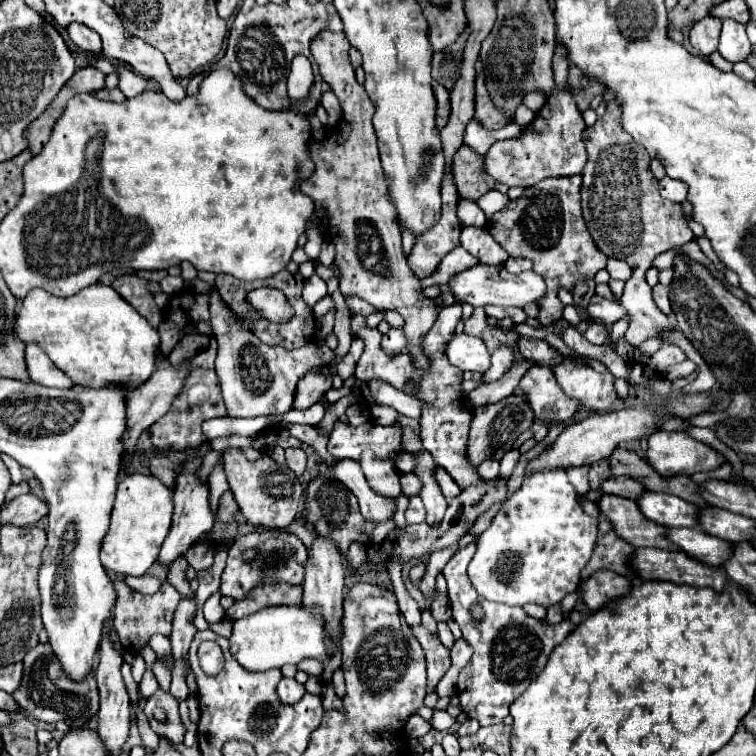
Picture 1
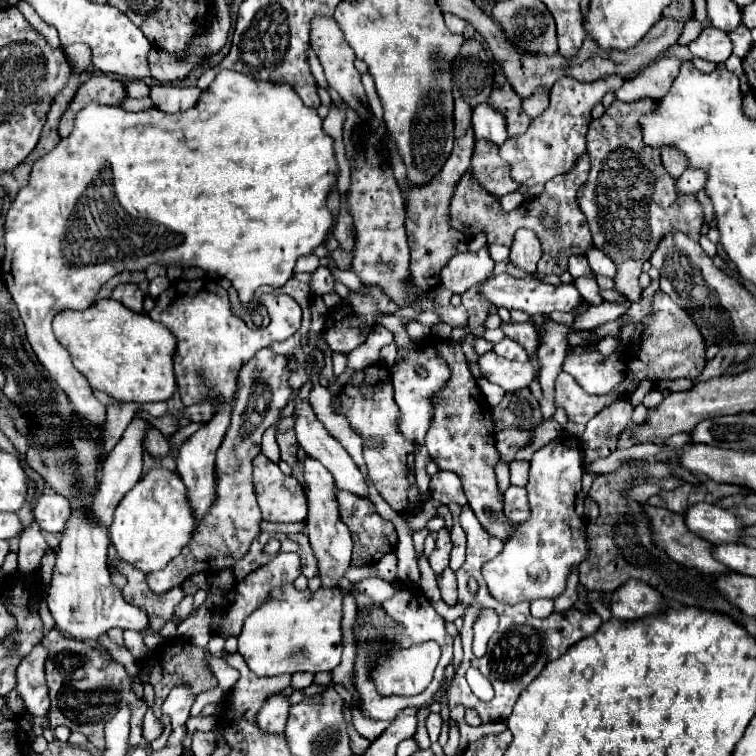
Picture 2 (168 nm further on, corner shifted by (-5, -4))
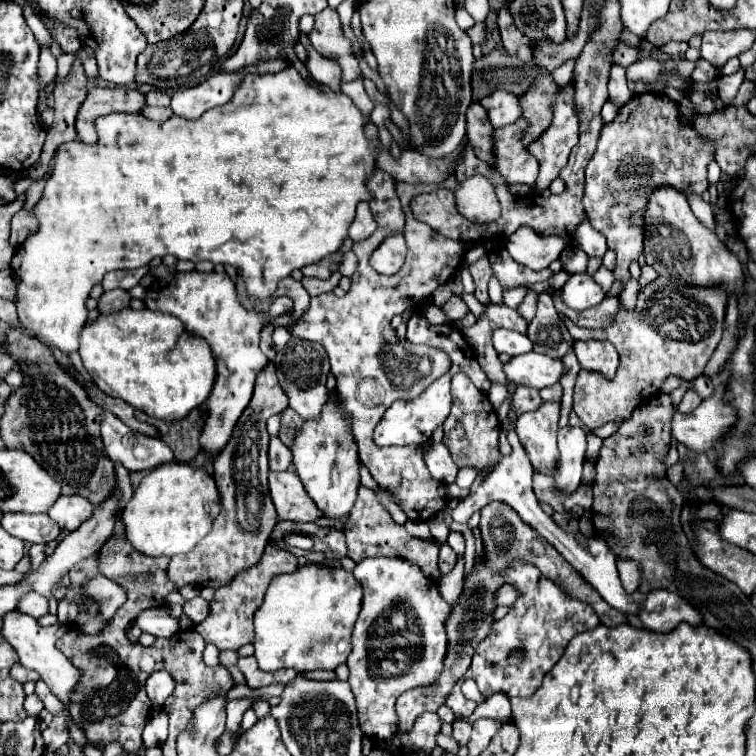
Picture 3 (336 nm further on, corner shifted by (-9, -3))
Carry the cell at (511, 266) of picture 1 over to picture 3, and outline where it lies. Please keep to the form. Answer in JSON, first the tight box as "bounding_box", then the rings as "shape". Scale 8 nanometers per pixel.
{"bounding_box":[504,227,568,269],"shape":[[[520,227],[504,241],[504,247],[518,263],[530,269],[542,269],[566,251],[568,239],[558,235],[540,237],[536,231],[530,231],[530,227]]]}

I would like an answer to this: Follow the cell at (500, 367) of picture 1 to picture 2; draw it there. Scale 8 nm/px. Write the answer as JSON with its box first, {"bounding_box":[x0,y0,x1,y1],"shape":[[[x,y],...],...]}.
{"bounding_box":[494,338,528,362],"shape":[[[504,338],[502,342],[494,344],[494,352],[496,352],[498,356],[504,356],[504,358],[514,360],[514,362],[526,362],[526,360],[528,360],[526,350],[524,350],[518,342],[514,342],[514,340],[510,340],[510,338]]]}

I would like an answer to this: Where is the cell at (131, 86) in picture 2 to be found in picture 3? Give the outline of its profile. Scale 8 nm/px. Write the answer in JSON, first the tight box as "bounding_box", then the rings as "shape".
{"bounding_box":[146,91,170,107],"shape":[[[150,91],[150,93],[146,93],[146,103],[148,103],[148,105],[168,107],[168,105],[170,105],[170,95],[164,93],[164,91]]]}

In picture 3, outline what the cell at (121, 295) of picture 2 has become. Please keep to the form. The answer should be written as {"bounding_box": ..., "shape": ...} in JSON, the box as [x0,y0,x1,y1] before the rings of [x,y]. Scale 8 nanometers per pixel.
{"bounding_box":[98,289,130,313],"shape":[[[124,289],[106,291],[106,293],[98,299],[98,311],[100,311],[100,313],[120,311],[120,309],[128,307],[128,303],[130,303],[130,295],[128,295]]]}

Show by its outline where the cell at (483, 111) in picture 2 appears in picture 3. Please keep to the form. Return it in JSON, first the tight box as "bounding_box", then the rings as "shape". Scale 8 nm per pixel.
{"bounding_box":[480,89,522,129],"shape":[[[504,89],[492,91],[490,95],[482,97],[480,103],[486,107],[494,129],[510,125],[510,123],[514,123],[514,119],[518,119],[522,115],[520,105],[518,105],[518,97],[510,91],[504,91]]]}

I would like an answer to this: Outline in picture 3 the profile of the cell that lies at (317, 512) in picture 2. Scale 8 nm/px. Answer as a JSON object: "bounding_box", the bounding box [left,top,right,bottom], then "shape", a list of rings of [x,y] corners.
{"bounding_box":[290,391,360,519],"shape":[[[338,391],[330,395],[318,419],[304,421],[304,425],[296,429],[290,451],[294,457],[292,463],[296,467],[296,473],[306,493],[314,499],[320,511],[332,519],[348,515],[360,487],[360,457],[356,439],[352,435],[352,415],[342,405]]]}

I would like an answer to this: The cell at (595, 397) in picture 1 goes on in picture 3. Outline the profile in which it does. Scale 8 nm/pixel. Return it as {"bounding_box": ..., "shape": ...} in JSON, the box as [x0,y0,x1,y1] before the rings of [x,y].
{"bounding_box":[574,341,618,377],"shape":[[[576,341],[574,353],[582,369],[598,371],[606,377],[612,377],[618,369],[618,353],[610,341]]]}

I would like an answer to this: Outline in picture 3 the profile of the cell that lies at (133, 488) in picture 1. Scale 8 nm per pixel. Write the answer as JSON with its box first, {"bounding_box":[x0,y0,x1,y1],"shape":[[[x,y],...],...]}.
{"bounding_box":[122,461,222,557],"shape":[[[172,461],[156,467],[140,481],[134,497],[122,513],[122,521],[126,527],[126,539],[136,551],[150,557],[172,557],[192,551],[194,545],[210,533],[220,509],[222,501],[212,473],[202,467]]]}

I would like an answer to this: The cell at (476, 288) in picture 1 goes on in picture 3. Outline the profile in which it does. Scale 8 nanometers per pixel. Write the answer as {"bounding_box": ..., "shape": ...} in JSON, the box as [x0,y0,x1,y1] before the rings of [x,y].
{"bounding_box":[562,273,606,309],"shape":[[[578,273],[570,275],[566,285],[562,287],[562,299],[568,307],[572,309],[588,309],[598,305],[606,295],[602,287],[588,275],[588,273]]]}

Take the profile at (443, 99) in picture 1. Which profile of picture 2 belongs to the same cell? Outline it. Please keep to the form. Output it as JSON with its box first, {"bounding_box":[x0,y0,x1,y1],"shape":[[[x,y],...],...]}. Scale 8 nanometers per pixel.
{"bounding_box":[454,100,472,136],"shape":[[[454,100],[454,136],[462,136],[462,132],[466,132],[466,128],[470,126],[470,116],[472,116],[472,108],[462,100]]]}

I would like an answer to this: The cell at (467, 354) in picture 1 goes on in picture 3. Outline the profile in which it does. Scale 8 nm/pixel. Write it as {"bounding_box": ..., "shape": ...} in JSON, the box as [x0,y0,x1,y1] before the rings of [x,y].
{"bounding_box":[504,351,566,389],"shape":[[[530,351],[526,355],[512,357],[508,363],[504,363],[504,371],[508,381],[544,389],[560,381],[560,377],[566,373],[566,365],[562,363],[562,359]]]}

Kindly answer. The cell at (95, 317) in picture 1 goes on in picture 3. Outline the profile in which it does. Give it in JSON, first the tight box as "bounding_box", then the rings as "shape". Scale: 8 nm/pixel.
{"bounding_box":[80,309,216,423],"shape":[[[122,309],[118,313],[100,315],[80,333],[80,355],[84,369],[90,373],[92,381],[102,393],[124,399],[134,409],[140,409],[146,415],[166,423],[182,421],[192,409],[200,407],[208,399],[216,379],[216,361],[210,353],[210,345],[202,337],[198,339],[198,335],[188,333],[180,319],[150,309]]]}

